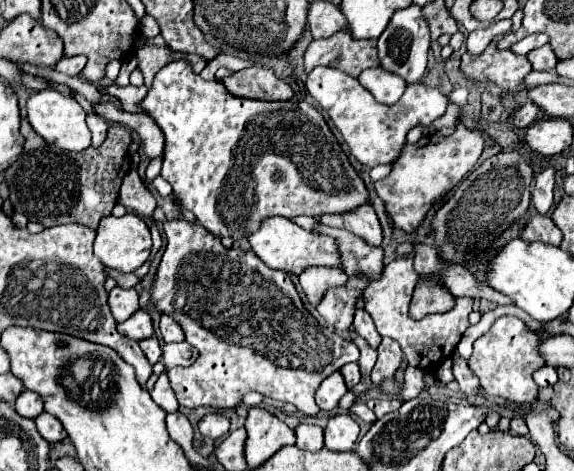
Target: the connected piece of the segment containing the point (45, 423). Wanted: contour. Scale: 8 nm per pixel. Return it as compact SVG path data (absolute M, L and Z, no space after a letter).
M47 412L41 414L41 416L37 416L37 418L35 418L35 424L37 424L39 434L41 434L49 444L61 442L61 440L67 438L67 432L65 432L63 424L61 424L55 416L51 416L51 414L47 414Z

